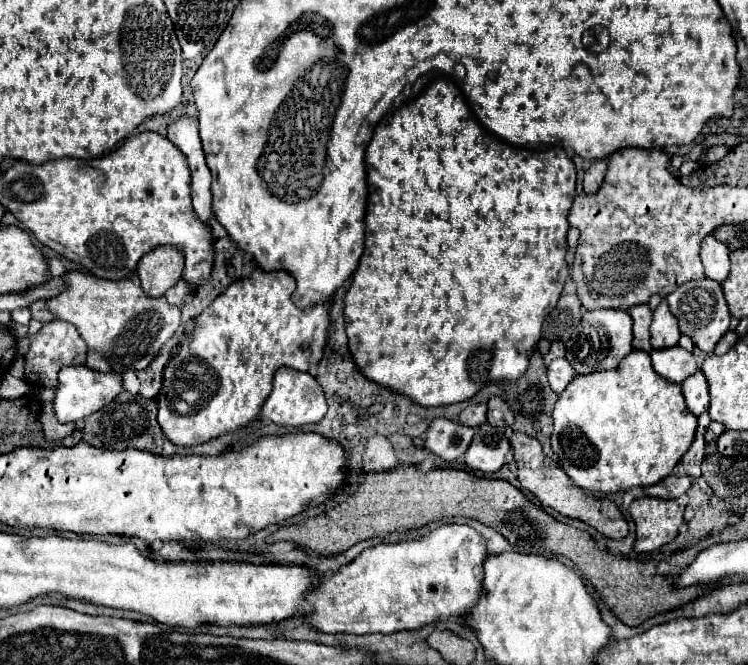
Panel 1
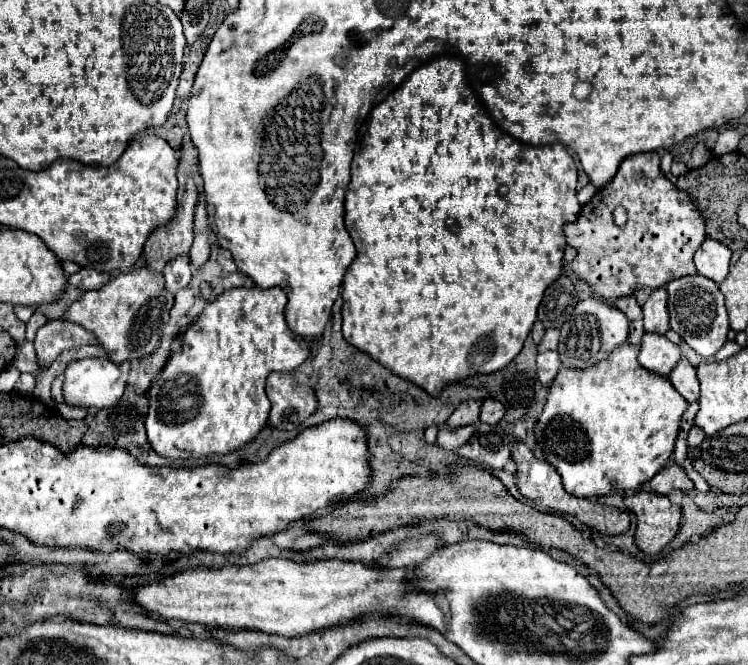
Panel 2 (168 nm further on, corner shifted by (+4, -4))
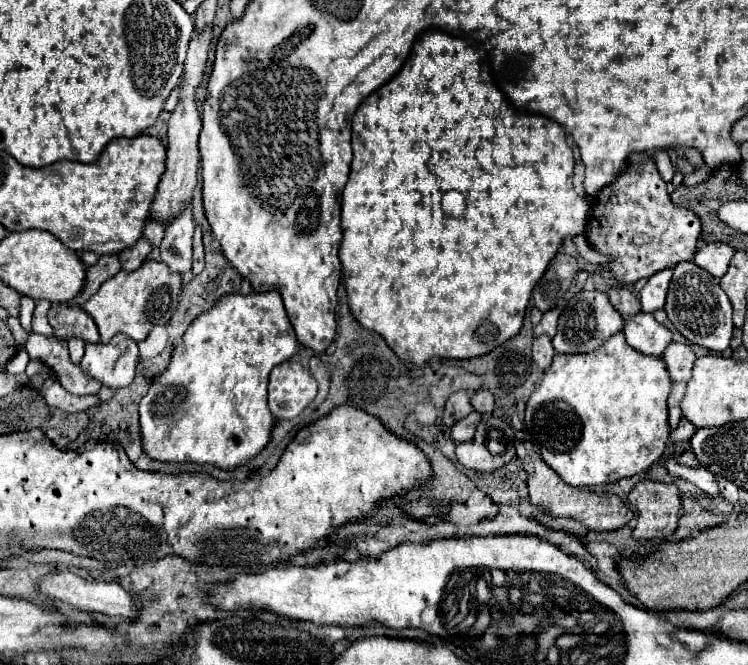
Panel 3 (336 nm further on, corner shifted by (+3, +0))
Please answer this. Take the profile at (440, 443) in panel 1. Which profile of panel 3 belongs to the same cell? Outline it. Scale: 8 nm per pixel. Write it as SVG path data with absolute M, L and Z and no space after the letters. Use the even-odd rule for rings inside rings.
M472 411L466 419L458 421L458 423L452 427L452 431L450 431L452 441L454 441L454 443L470 441L470 439L474 437L474 433L476 433L476 427L478 427L480 419L482 419L482 415L480 415L480 413L476 413L476 411Z

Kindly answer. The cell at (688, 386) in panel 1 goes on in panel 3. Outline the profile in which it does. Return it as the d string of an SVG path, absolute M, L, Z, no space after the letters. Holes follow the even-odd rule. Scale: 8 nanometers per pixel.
M672 343L662 355L672 381L688 381L692 377L692 365L696 361L694 351L686 343Z

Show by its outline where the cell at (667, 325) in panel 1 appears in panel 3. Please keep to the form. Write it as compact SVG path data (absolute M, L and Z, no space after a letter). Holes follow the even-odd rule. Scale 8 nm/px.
M664 269L662 273L654 273L648 279L648 283L638 293L644 313L654 313L656 309L664 307L664 299L666 299L670 279L672 279L672 269Z

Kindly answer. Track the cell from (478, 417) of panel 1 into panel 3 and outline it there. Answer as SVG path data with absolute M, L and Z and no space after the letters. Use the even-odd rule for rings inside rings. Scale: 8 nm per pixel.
M456 391L456 393L452 393L450 399L446 401L442 421L444 421L446 427L452 427L456 421L464 419L468 413L472 413L472 403L470 403L468 393L466 393L466 391Z

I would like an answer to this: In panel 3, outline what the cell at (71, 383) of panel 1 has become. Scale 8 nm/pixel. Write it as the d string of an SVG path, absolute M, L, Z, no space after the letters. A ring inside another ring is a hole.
M118 333L108 343L88 343L80 367L104 387L122 389L132 383L138 363L138 345L128 335Z

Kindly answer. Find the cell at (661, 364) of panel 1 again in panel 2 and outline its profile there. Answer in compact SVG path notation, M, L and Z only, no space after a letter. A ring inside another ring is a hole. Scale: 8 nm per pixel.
M645 333L643 335L639 363L647 371L667 377L679 359L681 359L679 345L671 343L665 335L657 335L657 333Z

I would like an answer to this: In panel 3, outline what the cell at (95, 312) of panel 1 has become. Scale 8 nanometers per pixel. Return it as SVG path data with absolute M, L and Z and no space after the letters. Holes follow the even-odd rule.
M146 259L136 271L120 271L112 279L104 281L102 287L82 307L96 321L102 343L108 343L116 333L126 333L140 343L148 337L154 325L164 325L170 321L178 307L180 293L180 273L172 273L162 261Z

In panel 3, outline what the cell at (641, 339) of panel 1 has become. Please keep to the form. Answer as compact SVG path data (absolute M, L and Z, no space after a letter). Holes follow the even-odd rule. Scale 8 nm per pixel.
M610 287L606 291L610 303L614 305L614 309L618 309L618 313L628 319L632 313L640 313L640 301L638 297L632 293L632 289L628 287Z

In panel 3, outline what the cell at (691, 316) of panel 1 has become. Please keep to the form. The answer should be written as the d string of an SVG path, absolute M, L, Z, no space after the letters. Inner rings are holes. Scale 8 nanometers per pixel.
M682 261L674 267L674 275L668 287L664 311L672 325L690 341L710 351L722 353L730 345L732 337L732 305L726 293L720 289L718 279L698 267L694 261Z

